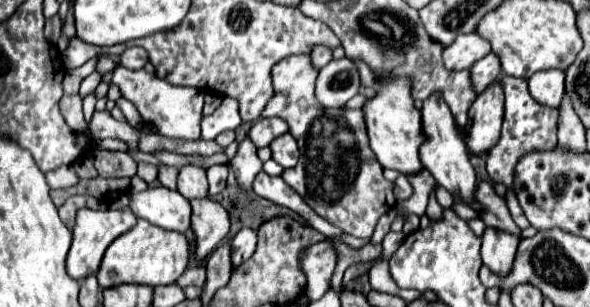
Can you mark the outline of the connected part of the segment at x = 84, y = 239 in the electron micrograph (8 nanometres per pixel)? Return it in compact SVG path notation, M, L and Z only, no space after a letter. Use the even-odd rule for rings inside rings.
M81 208L77 212L77 222L73 228L73 244L71 250L67 254L67 274L73 280L83 280L89 274L97 274L101 258L107 250L107 246L121 236L123 232L131 230L137 224L137 216L129 210L129 212L117 212L117 210L89 210L89 208Z

